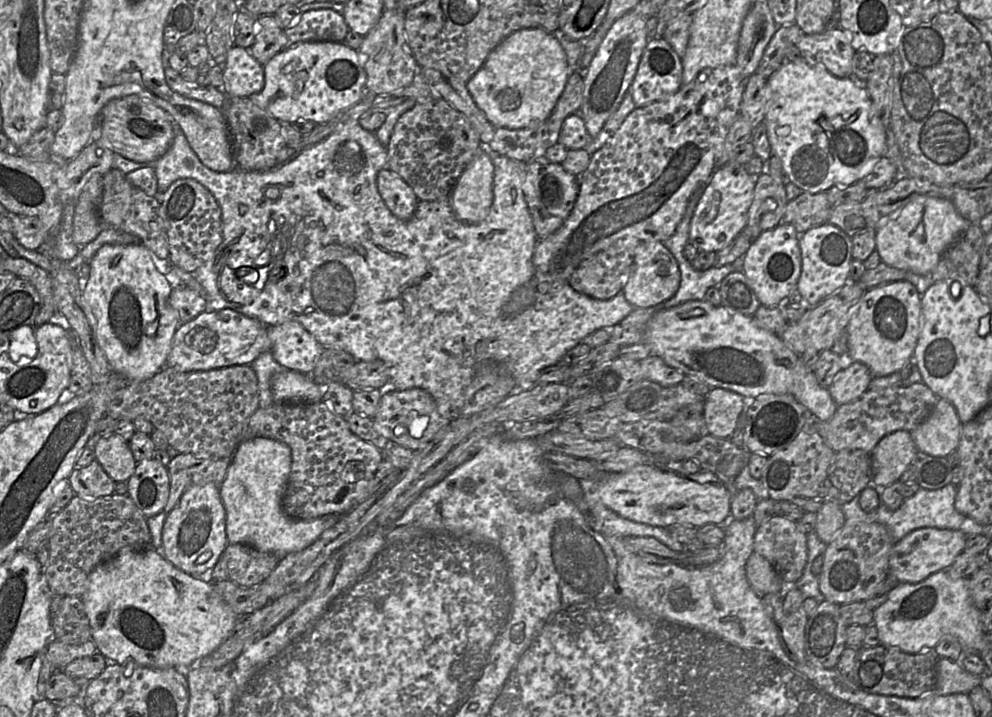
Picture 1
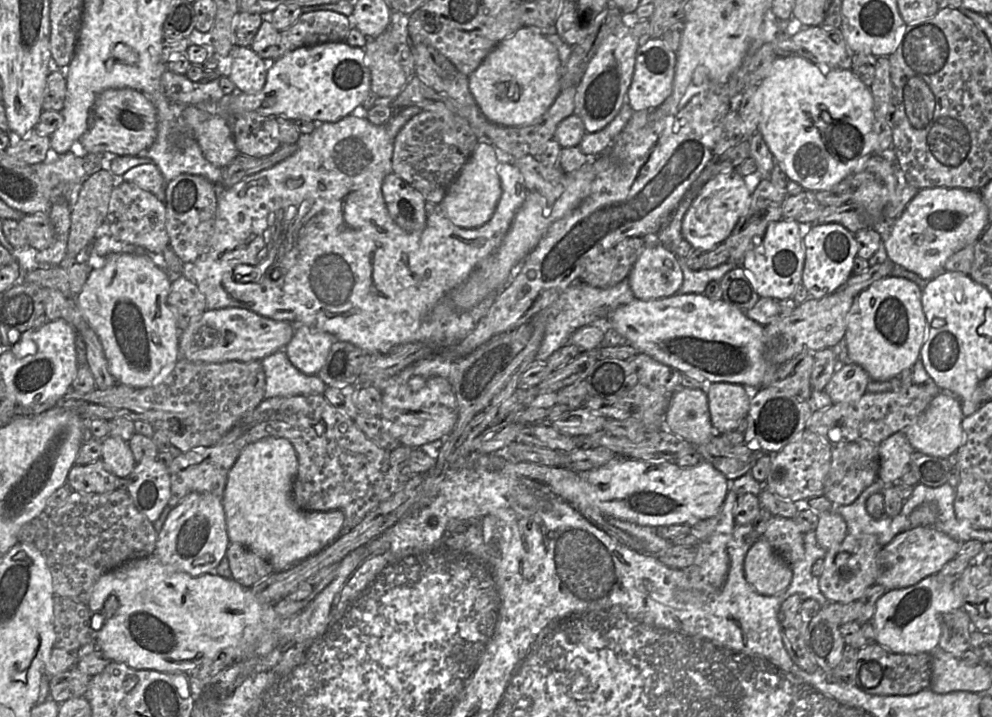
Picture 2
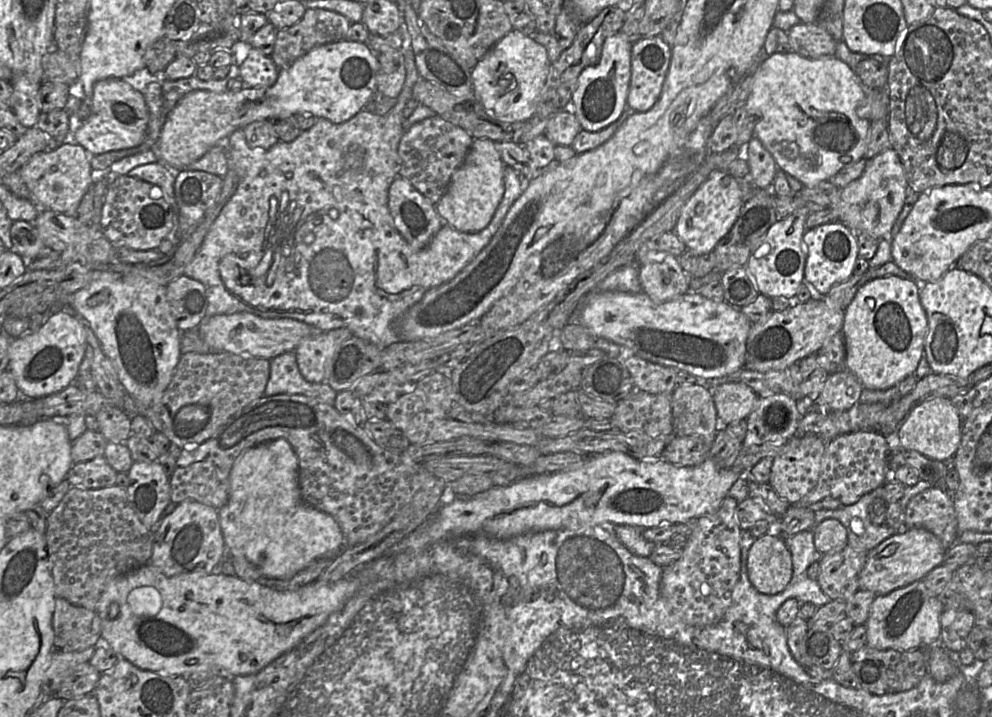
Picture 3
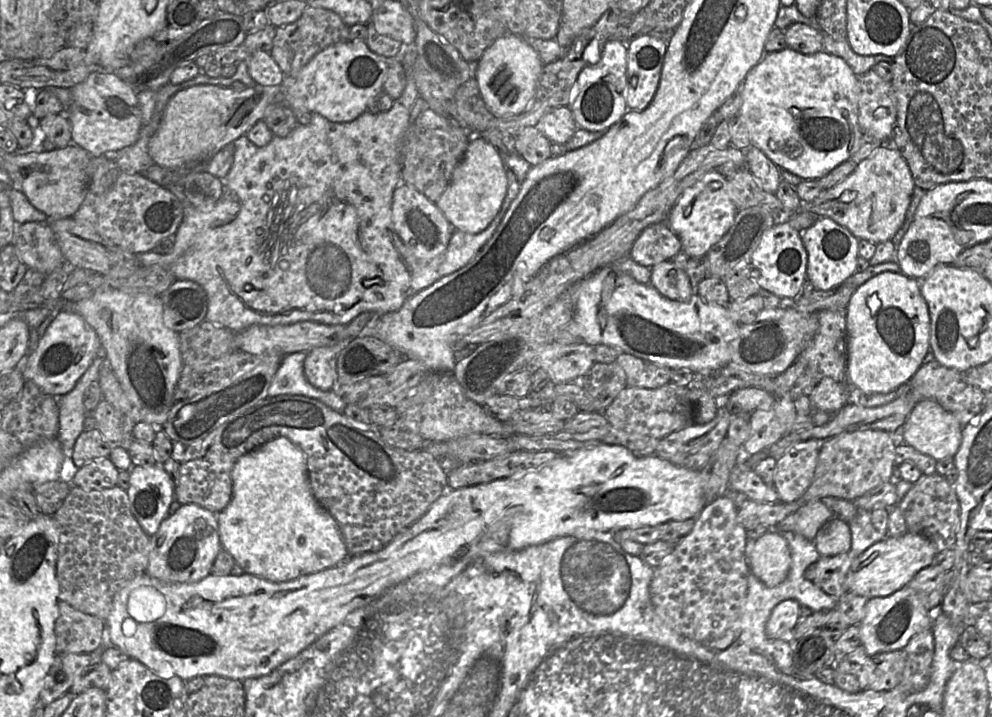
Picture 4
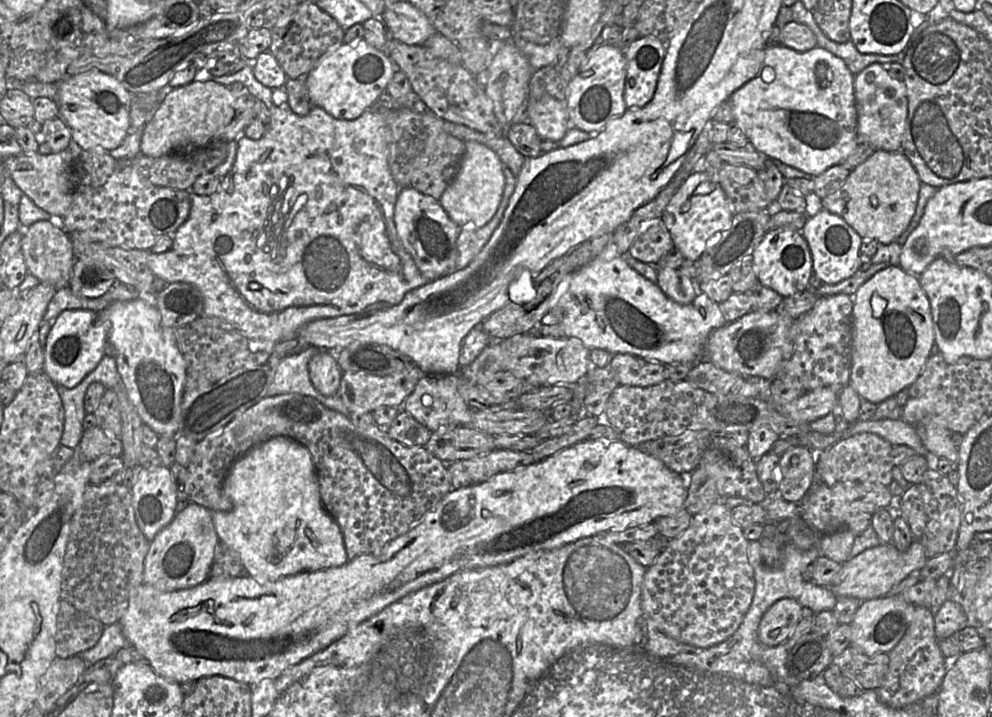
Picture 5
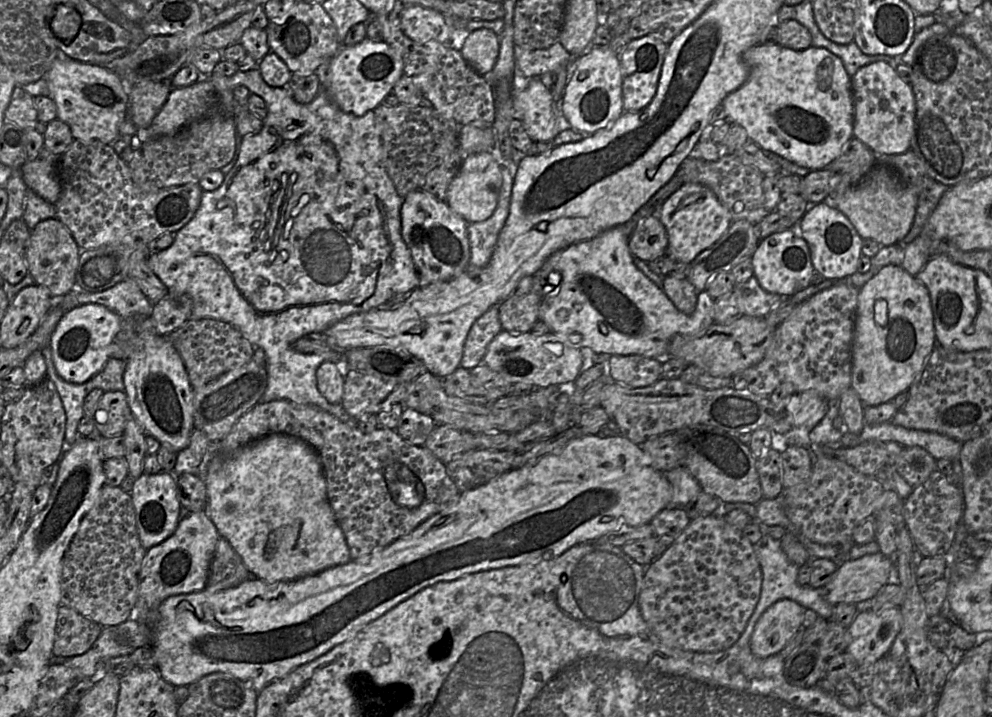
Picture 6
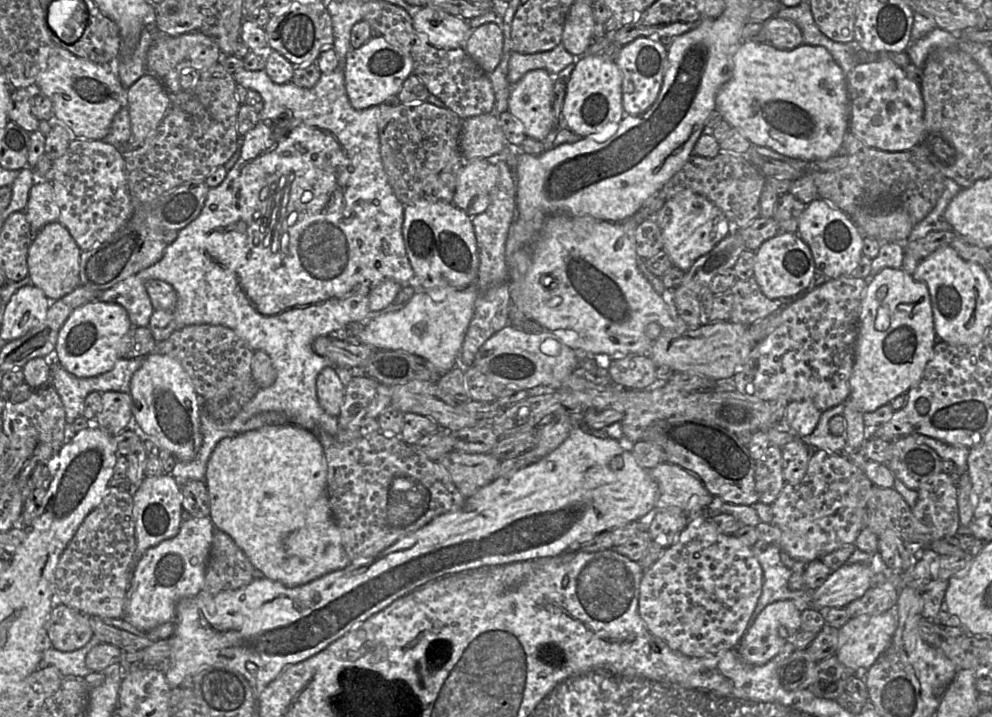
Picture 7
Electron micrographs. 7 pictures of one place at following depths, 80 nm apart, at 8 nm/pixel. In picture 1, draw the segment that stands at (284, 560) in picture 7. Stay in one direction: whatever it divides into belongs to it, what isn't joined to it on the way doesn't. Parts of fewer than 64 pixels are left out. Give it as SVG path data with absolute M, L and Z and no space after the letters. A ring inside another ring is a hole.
M255 437L242 441L219 486L226 511L226 535L229 543L246 544L279 558L301 551L336 524L340 515L311 520L293 520L283 510L283 497L291 473L290 448L278 440Z

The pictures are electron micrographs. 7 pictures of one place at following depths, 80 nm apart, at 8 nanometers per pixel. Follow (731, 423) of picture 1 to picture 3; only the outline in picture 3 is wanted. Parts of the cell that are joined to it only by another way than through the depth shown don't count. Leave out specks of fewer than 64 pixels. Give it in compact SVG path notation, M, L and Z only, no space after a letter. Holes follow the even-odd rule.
M723 382L712 388L712 397L719 423L728 424L746 419L753 410L759 396L740 382Z

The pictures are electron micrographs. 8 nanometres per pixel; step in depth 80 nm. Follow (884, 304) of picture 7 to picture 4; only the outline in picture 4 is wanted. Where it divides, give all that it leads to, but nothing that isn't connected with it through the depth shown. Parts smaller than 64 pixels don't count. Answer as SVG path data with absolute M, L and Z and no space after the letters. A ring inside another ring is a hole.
M885 271L859 286L846 307L846 322L846 379L861 392L873 394L896 390L914 376L930 350L930 313L920 291L920 281L903 273Z

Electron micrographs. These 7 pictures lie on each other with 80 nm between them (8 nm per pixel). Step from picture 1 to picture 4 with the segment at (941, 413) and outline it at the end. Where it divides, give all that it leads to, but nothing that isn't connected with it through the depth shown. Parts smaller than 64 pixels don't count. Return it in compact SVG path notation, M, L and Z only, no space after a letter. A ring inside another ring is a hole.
M924 399L913 407L905 423L896 431L901 432L904 444L939 461L948 457L954 458L962 441L962 427L959 420L938 402Z

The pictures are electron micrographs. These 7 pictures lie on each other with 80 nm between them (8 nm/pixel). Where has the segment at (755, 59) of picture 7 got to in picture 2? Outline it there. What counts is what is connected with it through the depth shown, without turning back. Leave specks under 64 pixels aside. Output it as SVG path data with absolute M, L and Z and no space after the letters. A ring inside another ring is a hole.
M796 54L777 57L769 74L757 86L755 104L760 116L758 131L775 163L782 167L790 180L806 191L826 190L840 183L859 163L875 153L873 97L869 87L851 69L820 67Z

